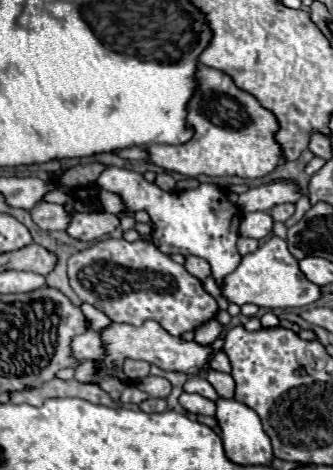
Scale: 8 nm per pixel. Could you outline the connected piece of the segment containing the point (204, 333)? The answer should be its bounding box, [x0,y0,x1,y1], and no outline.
[194,319,222,345]

